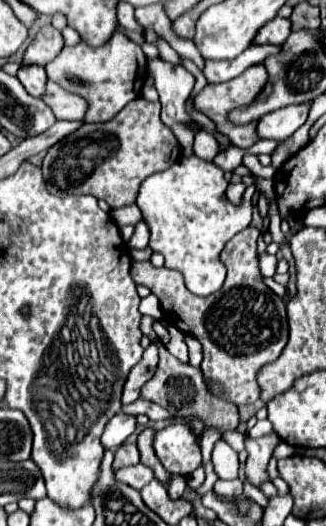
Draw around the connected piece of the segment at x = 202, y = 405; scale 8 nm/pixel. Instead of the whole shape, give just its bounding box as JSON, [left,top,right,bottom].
[142,347,240,433]

